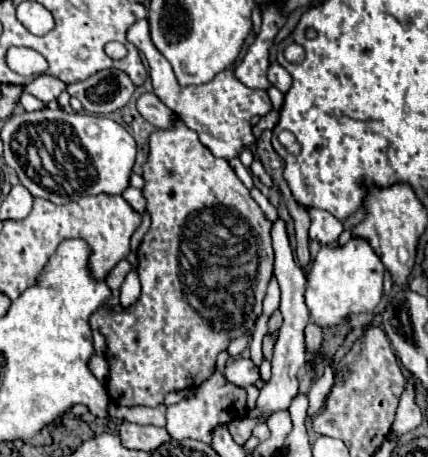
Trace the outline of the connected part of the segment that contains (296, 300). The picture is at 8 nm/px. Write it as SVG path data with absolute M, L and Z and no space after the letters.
M278 220L272 226L272 246L274 246L274 254L276 254L274 274L276 274L280 290L282 290L282 300L280 300L282 326L278 330L274 352L272 352L272 378L270 378L268 386L264 386L260 390L256 408L250 412L250 418L256 418L256 416L266 416L268 418L274 410L286 410L290 406L290 402L298 394L298 370L306 362L304 328L306 328L306 324L310 320L310 314L308 314L308 308L304 304L304 272L294 260L294 254L292 254L292 248L290 248L290 242L288 242L288 236L286 236L286 228L284 228L282 220Z

